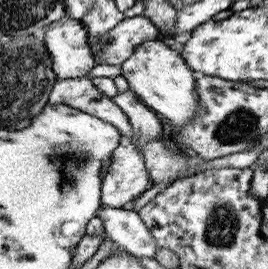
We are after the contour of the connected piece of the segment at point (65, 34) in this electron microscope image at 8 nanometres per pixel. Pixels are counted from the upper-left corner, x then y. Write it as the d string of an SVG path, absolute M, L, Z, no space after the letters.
M70 16L54 23L46 33L46 46L54 58L58 79L88 77L98 65L84 22Z

